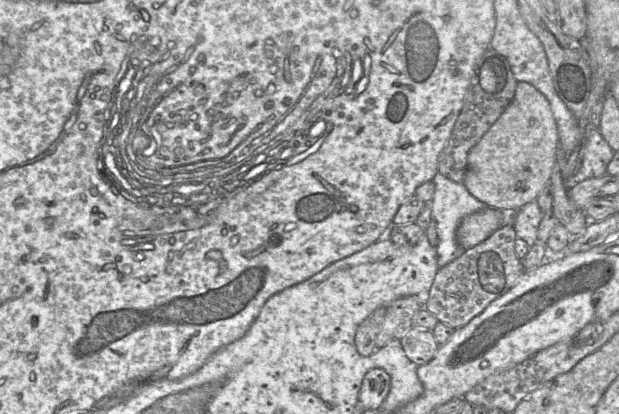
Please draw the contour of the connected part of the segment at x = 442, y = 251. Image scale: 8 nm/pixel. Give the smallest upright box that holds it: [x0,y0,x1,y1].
[426,173,488,267]

